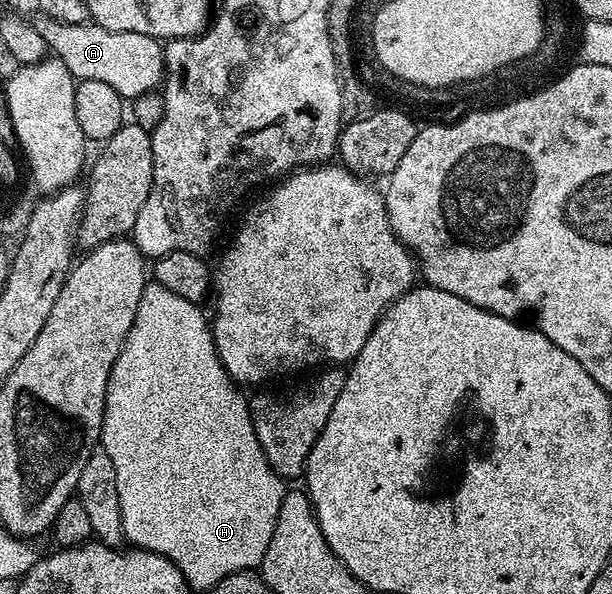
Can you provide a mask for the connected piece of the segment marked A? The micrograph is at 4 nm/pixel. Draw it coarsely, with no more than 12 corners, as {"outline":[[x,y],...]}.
{"outline":[[39,18],[76,81],[124,98],[162,85],[163,44],[94,22]]}

